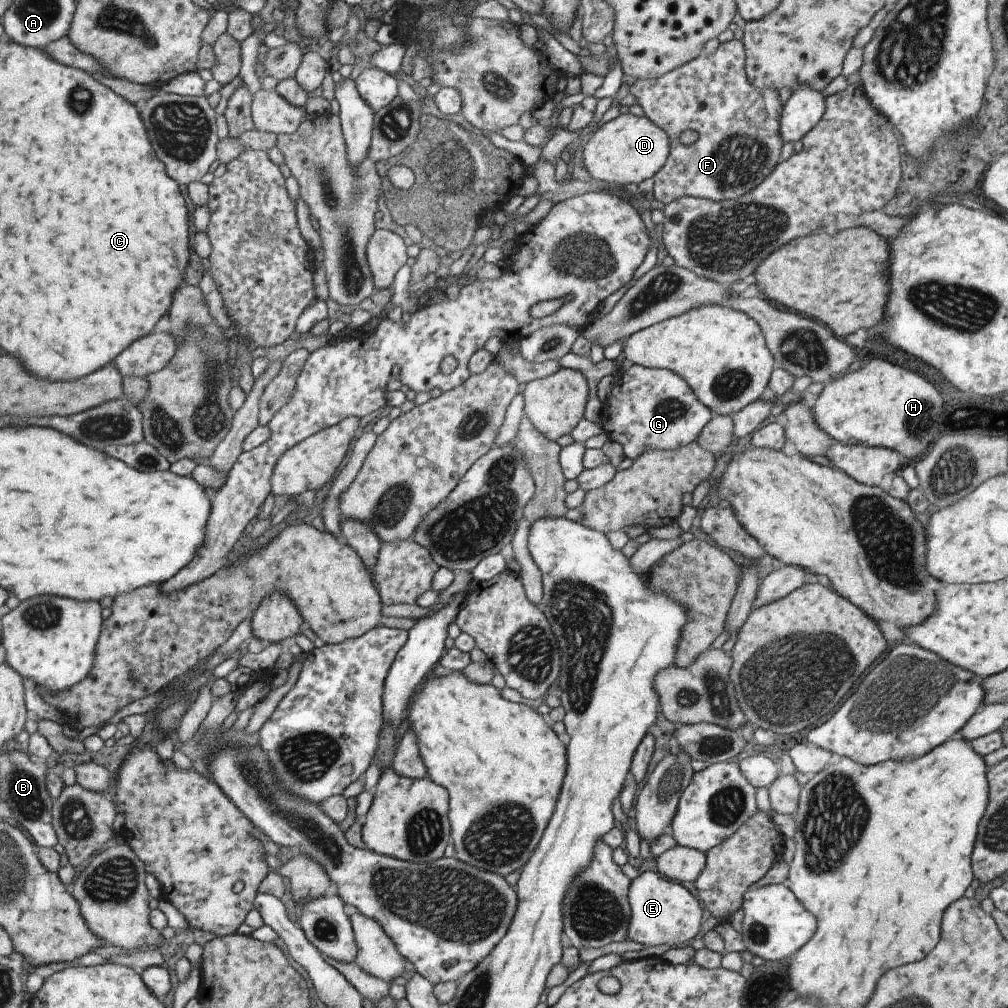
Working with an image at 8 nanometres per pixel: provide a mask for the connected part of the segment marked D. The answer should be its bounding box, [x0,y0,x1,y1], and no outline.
[583,114,669,186]

